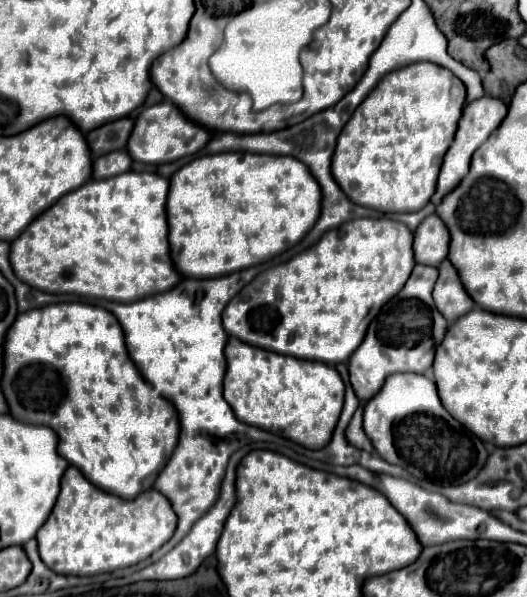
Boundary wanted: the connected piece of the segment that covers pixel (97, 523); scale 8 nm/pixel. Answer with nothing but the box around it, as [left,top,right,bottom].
[37,466,177,576]

